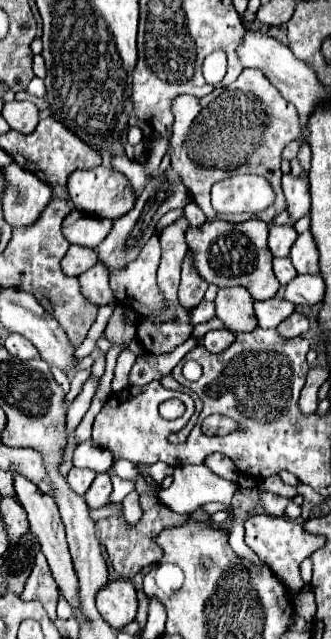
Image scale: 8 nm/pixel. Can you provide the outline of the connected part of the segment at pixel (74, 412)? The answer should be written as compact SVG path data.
M88 377L88 381L84 383L80 395L70 403L70 407L68 407L68 421L66 421L66 431L68 431L68 433L72 433L72 431L78 427L78 423L80 423L82 417L84 417L84 413L88 411L90 401L92 401L92 397L94 397L94 393L96 393L98 381L100 381L100 379L96 379L96 377Z

